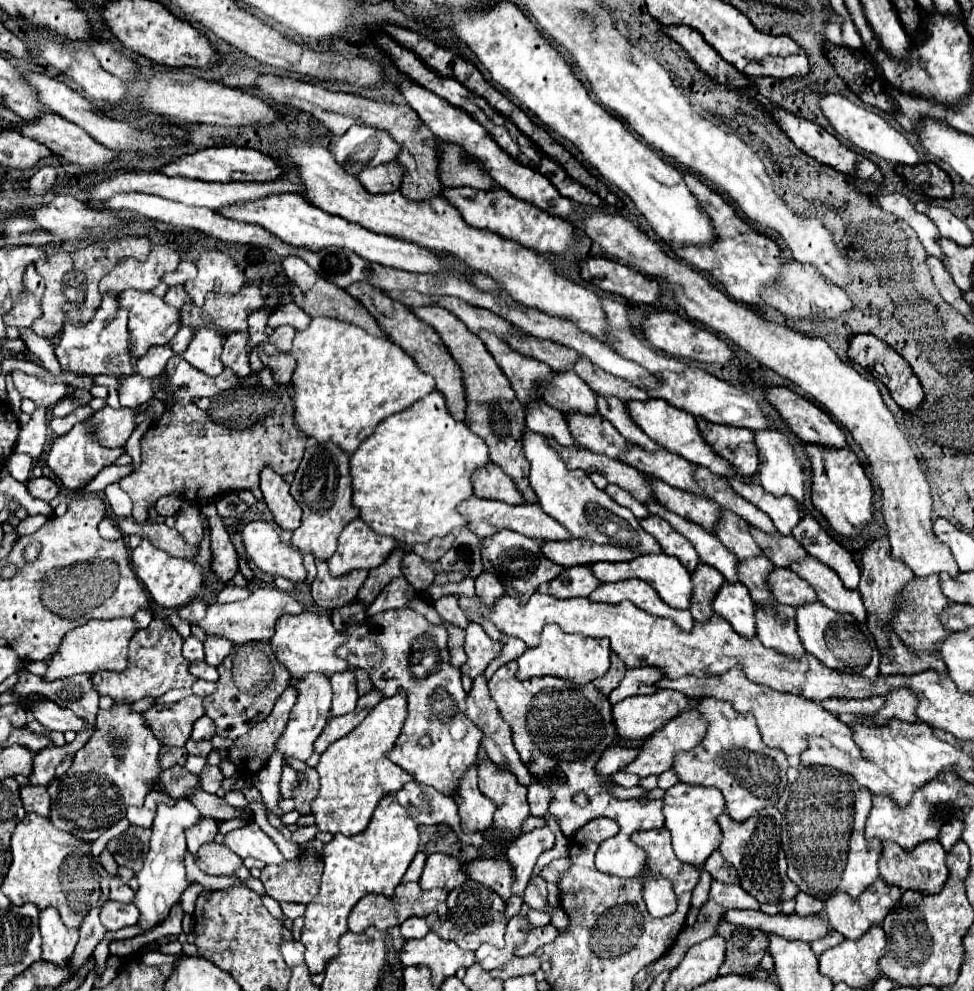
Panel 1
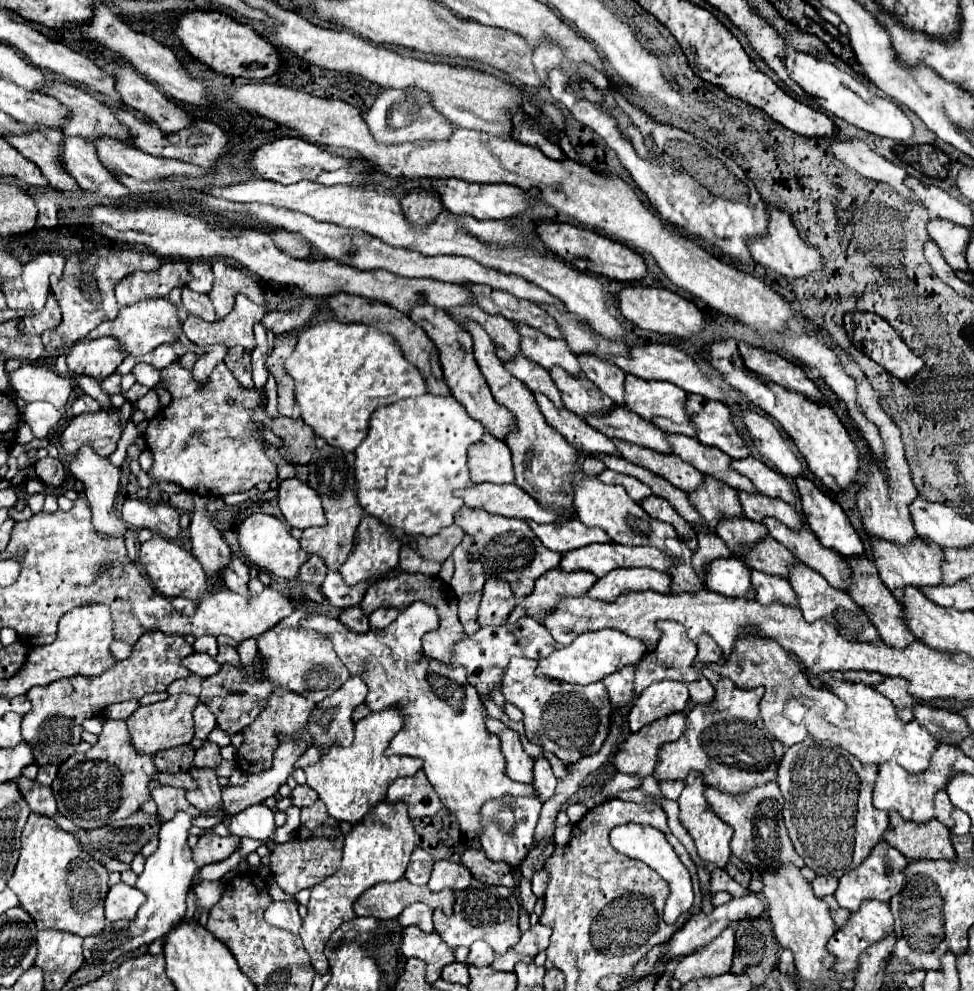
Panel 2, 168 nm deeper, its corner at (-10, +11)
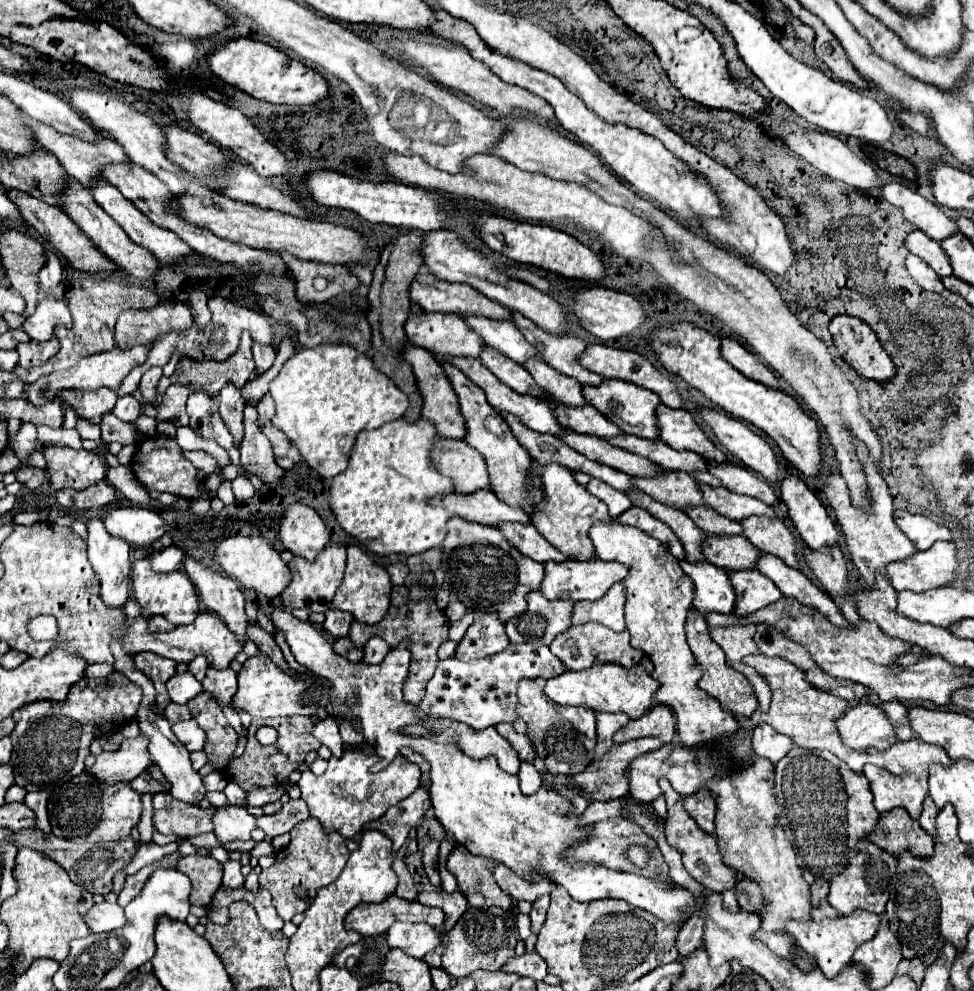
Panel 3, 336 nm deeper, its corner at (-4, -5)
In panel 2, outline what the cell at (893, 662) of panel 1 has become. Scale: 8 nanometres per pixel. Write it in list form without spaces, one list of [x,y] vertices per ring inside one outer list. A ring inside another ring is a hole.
[[[868,558],[858,560],[856,564],[852,564],[852,576],[854,576],[852,578],[852,592],[848,592],[848,594],[860,604],[860,608],[866,608],[868,616],[872,616],[872,622],[874,622],[876,630],[880,632],[880,638],[884,640],[884,644],[890,646],[890,648],[906,648],[912,642],[916,642],[918,638],[908,630],[906,618],[904,618],[904,612],[902,612],[900,604],[896,604],[894,596],[888,592],[888,588],[880,580],[876,564]]]

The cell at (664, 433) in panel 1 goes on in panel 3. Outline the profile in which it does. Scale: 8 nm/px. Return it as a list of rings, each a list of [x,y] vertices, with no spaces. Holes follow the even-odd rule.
[[[602,380],[598,386],[582,386],[582,394],[586,396],[586,400],[600,410],[608,420],[612,420],[614,424],[618,424],[618,428],[626,434],[634,434],[640,438],[648,438],[648,440],[658,440],[658,426],[656,426],[656,408],[660,404],[658,394],[648,392],[642,386],[630,384],[630,382],[622,382],[622,380]]]

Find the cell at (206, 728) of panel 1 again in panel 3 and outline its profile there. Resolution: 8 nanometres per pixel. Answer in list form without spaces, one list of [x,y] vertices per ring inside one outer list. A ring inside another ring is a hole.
[[[186,720],[186,722],[174,724],[174,726],[172,726],[172,732],[174,732],[176,738],[186,746],[188,752],[202,750],[204,732],[198,728],[198,724],[194,724],[194,720]]]

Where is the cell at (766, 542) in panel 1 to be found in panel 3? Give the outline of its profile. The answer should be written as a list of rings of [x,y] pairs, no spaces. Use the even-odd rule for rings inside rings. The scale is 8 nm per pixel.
[[[698,482],[698,486],[702,488],[702,498],[704,498],[704,504],[708,504],[710,508],[714,508],[716,512],[720,512],[722,516],[730,518],[730,520],[742,520],[746,516],[752,516],[752,514],[760,514],[760,516],[770,516],[774,518],[774,510],[770,506],[766,506],[764,502],[756,500],[756,498],[750,498],[750,496],[740,496],[740,494],[734,494],[734,492],[728,492],[726,488],[718,486],[708,486],[708,484],[702,484]]]

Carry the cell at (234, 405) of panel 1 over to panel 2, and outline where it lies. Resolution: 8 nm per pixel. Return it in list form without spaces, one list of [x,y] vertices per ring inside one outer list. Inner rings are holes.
[[[178,360],[160,374],[172,400],[164,410],[156,412],[144,432],[144,438],[148,438],[146,444],[154,456],[154,464],[148,470],[148,476],[154,480],[148,488],[150,502],[160,502],[162,482],[174,482],[190,494],[220,498],[246,492],[258,482],[278,480],[276,464],[266,454],[266,448],[272,444],[264,440],[254,422],[262,422],[264,428],[272,430],[282,440],[282,446],[276,448],[282,460],[300,466],[310,462],[316,448],[314,430],[304,424],[302,418],[286,418],[280,414],[270,418],[266,412],[266,390],[260,394],[258,388],[240,386],[226,364],[218,364],[202,388],[198,388],[192,372],[182,368]],[[228,402],[232,404],[226,406]]]

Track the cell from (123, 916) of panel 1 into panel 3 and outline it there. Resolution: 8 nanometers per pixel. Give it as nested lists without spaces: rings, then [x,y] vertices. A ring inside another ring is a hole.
[[[102,902],[102,904],[94,904],[84,914],[84,922],[92,932],[112,932],[126,924],[126,916],[118,904]]]

